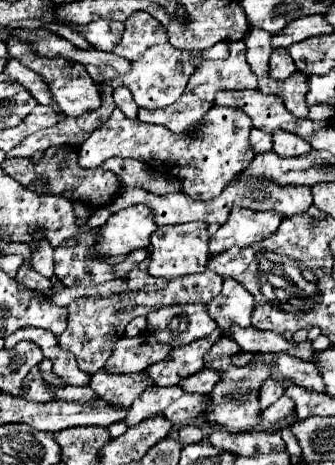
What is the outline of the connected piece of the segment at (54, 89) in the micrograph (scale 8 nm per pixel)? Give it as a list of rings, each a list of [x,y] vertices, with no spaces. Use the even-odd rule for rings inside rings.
[[[23,55],[19,57],[21,65],[25,65],[27,69],[39,73],[43,77],[43,81],[47,83],[53,101],[61,107],[61,111],[69,117],[79,117],[89,109],[97,109],[101,105],[101,95],[99,95],[99,87],[95,81],[91,81],[87,69],[79,63],[67,61],[67,59],[45,59],[39,55]]]

